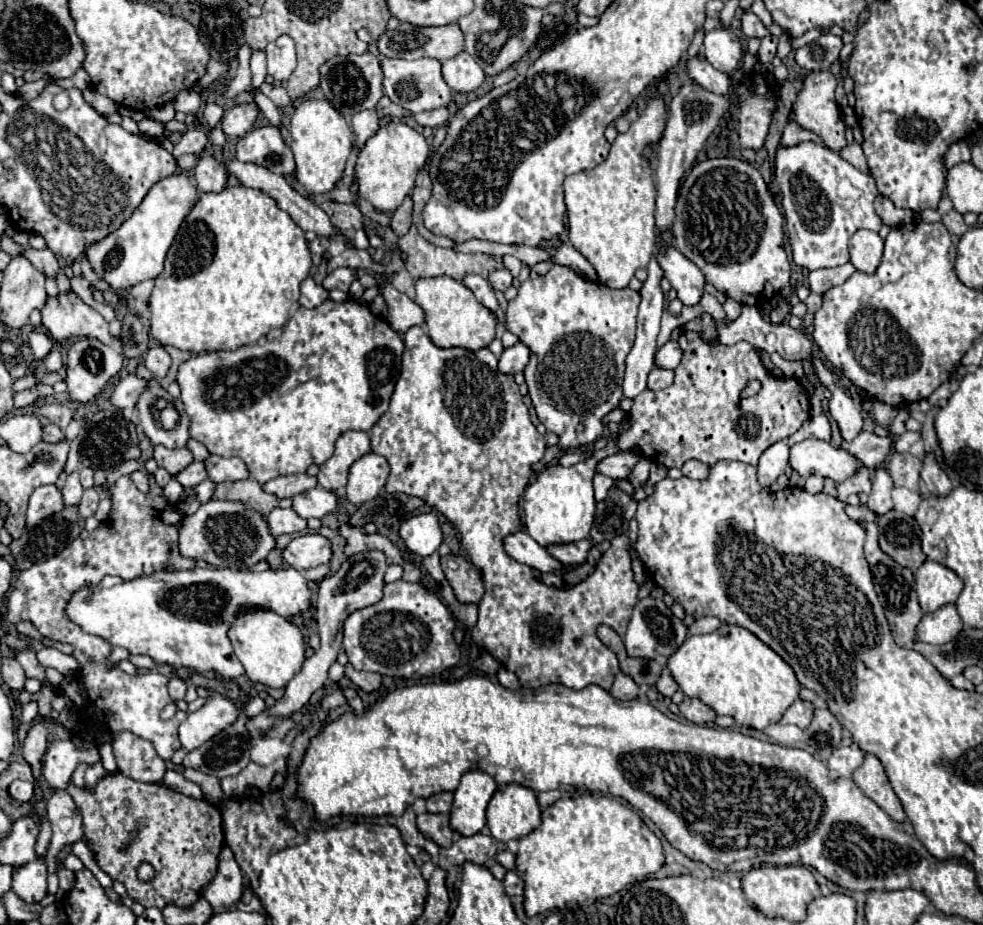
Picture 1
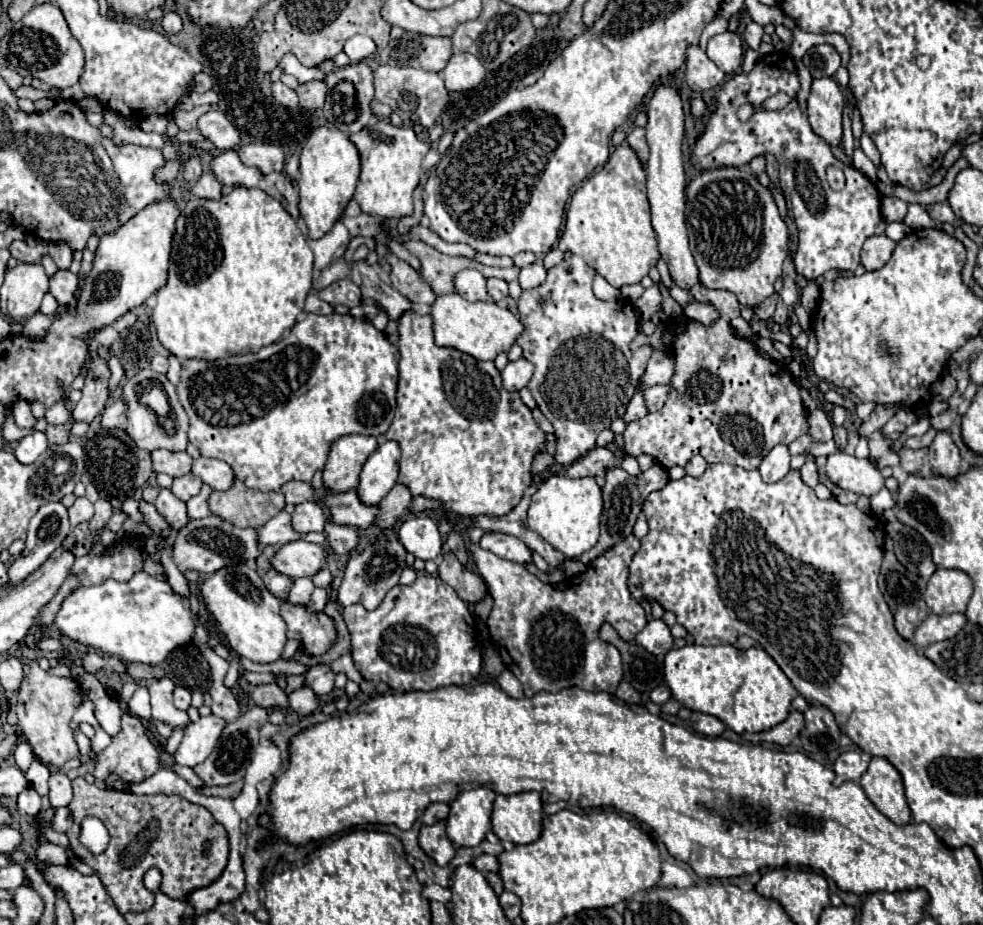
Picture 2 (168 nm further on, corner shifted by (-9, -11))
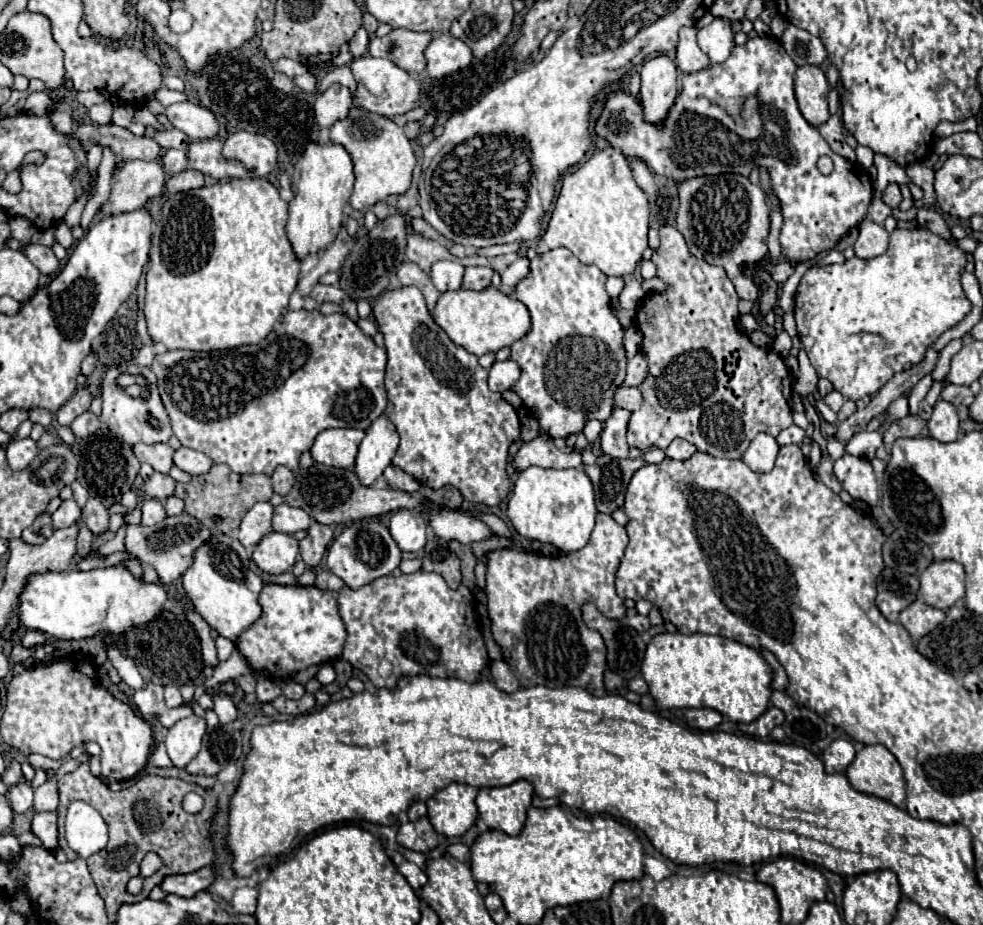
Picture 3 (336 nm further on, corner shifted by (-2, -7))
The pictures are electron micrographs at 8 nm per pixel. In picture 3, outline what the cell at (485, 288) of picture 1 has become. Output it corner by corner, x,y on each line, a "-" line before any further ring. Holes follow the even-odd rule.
439,260
431,268
431,282
439,292
447,290
459,290
461,280
463,280
463,266
459,262
449,262
449,260

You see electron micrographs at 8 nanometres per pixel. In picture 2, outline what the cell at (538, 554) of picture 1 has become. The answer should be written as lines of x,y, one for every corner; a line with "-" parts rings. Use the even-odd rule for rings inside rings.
490,532
484,534
480,540
480,546
494,552
500,558
512,560
516,564
532,564
532,550
516,536
500,534
500,532

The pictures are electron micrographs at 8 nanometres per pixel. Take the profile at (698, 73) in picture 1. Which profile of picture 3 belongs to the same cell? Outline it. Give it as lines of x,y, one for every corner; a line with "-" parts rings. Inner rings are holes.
681,28
679,30
679,44
677,44
677,68
679,72
697,72
709,66
707,54
697,46
695,28

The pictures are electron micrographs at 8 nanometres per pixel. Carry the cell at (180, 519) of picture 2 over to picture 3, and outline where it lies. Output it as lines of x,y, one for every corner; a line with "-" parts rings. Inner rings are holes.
147,498
147,500
143,502
141,512
143,512
141,522
143,522
145,526
153,526
153,524
157,524
157,522
161,522
161,520
165,518
163,504
161,504
159,500
153,500
153,498

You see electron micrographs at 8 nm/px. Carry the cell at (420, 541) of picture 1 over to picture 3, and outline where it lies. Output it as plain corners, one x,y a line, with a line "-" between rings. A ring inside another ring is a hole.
401,508
389,520
389,532
403,552
421,552
425,548
427,522
421,512

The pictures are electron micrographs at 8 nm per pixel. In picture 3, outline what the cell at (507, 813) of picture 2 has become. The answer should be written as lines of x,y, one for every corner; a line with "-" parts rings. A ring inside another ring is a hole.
519,780
501,788
481,788
475,804
479,818
483,818
489,828
517,836
525,824
531,798
533,786
527,780

